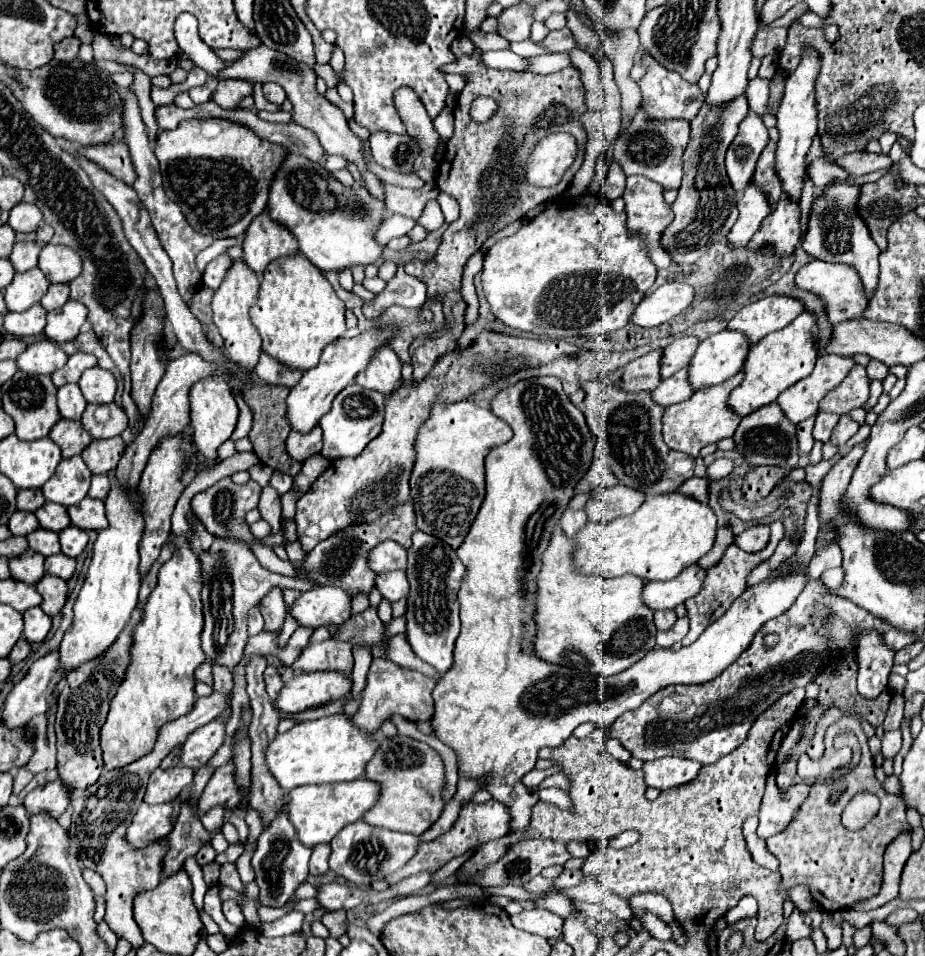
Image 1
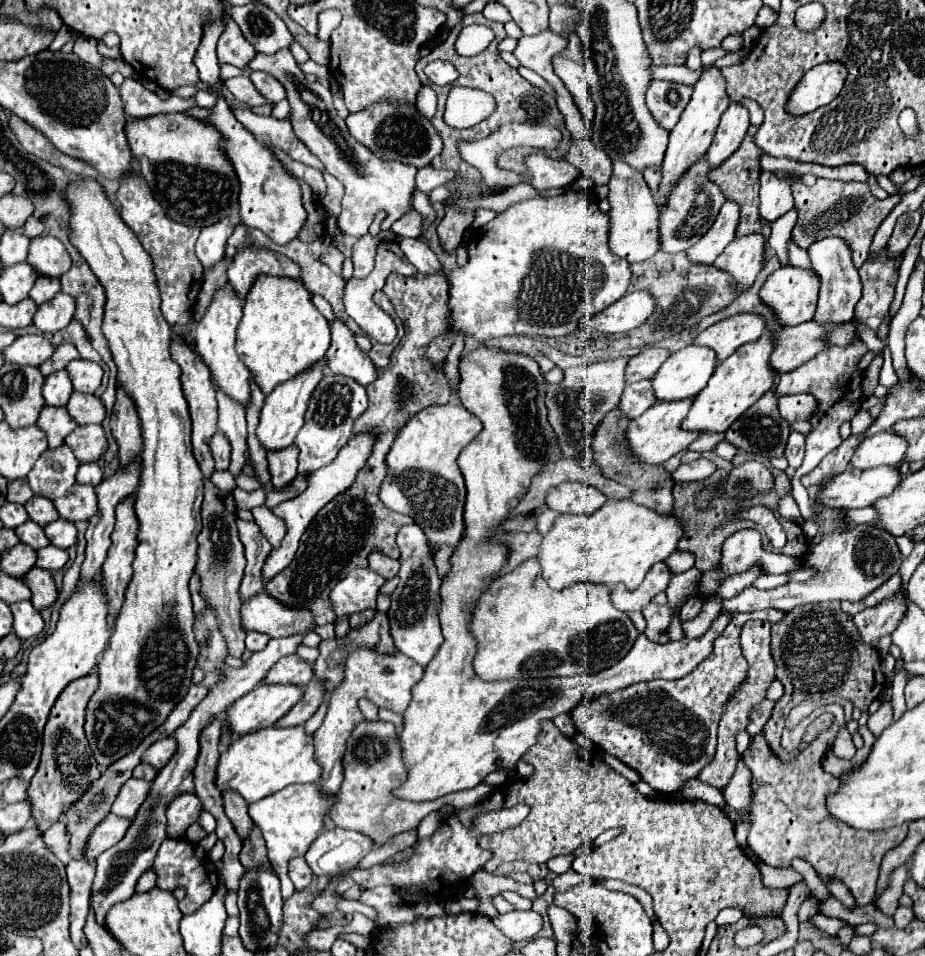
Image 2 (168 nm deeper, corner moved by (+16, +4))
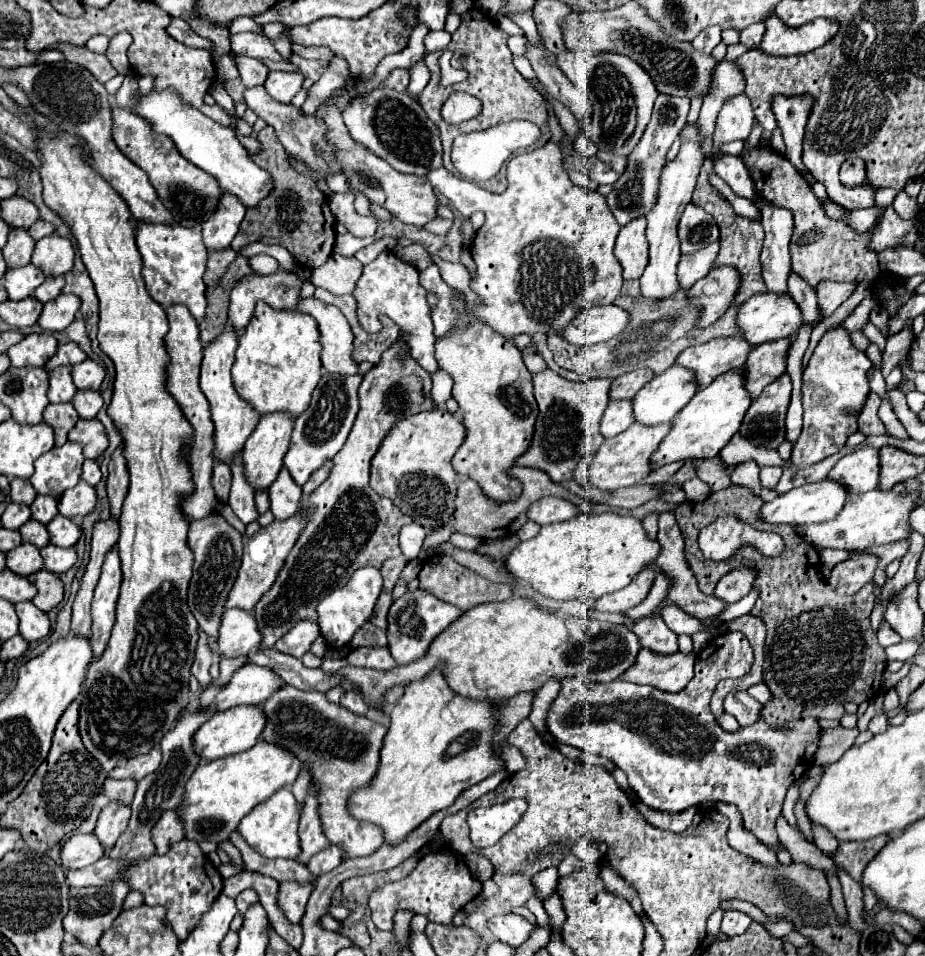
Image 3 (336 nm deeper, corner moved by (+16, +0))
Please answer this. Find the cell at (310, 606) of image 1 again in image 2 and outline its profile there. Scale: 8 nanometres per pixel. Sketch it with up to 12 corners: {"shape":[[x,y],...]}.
{"shape":[[266,590],[244,602],[244,630],[270,638],[314,630],[312,612]]}

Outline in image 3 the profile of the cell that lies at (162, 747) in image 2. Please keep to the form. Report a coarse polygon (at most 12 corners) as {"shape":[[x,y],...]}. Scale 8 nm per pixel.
{"shape":[[160,748],[128,758],[108,778],[140,780],[156,770]]}

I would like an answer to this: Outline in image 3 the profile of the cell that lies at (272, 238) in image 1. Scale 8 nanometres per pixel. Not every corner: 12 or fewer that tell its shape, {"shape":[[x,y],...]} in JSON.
{"shape":[[294,274],[242,278],[230,294],[228,322],[242,332],[258,302],[292,310]]}

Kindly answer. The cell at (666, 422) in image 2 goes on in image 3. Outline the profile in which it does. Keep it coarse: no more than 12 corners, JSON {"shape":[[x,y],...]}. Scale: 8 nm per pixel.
{"shape":[[632,424],[573,473],[583,488],[618,490],[650,474],[670,424]]}

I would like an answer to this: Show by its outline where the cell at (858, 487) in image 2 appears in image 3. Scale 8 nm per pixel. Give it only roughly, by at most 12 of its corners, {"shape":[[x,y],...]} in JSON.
{"shape":[[832,480],[798,486],[766,502],[770,524],[832,520],[848,490]]}

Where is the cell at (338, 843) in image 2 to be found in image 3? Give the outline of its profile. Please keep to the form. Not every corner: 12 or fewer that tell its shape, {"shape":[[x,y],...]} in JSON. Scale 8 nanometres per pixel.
{"shape":[[328,846],[308,862],[316,876],[334,870],[342,862],[342,850]]}

